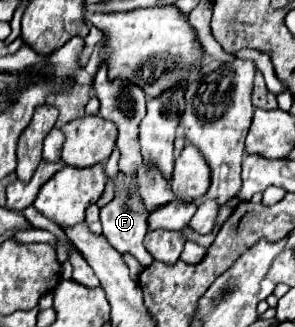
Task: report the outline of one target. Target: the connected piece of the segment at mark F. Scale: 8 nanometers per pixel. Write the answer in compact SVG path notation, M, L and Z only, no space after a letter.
M118 174L116 196L110 204L100 210L100 222L104 228L104 238L120 252L132 254L142 266L152 264L152 256L146 252L142 240L146 234L146 218L148 212L144 210L138 198L128 196L128 188L124 184L124 174Z

